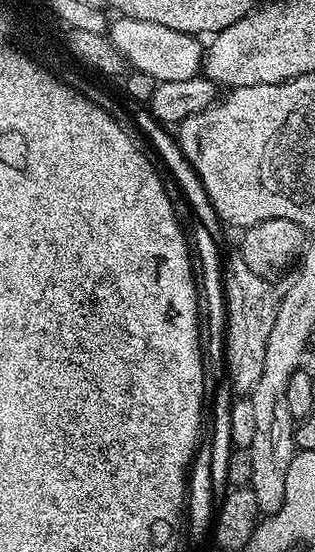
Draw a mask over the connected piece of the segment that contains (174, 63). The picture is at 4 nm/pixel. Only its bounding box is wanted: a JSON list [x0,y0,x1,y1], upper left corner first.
[107,17,203,83]

